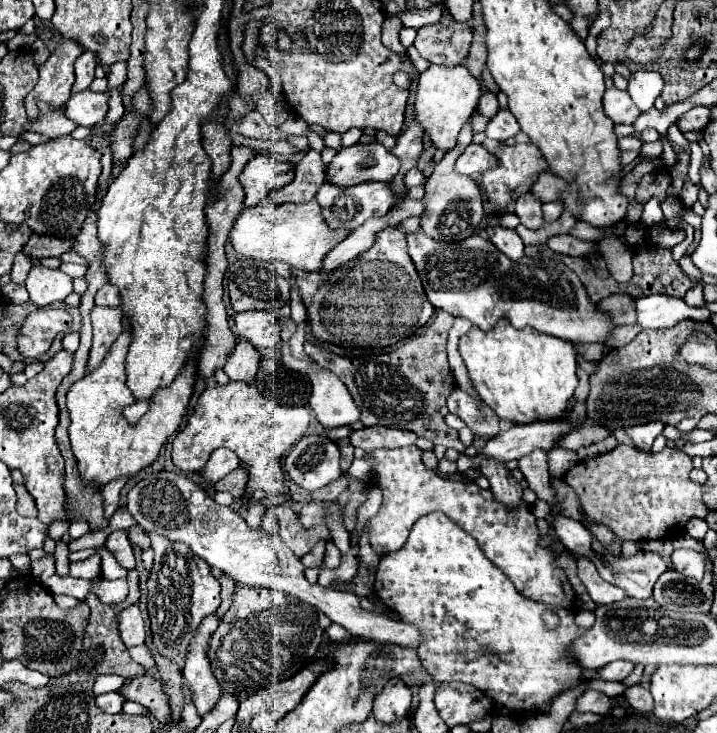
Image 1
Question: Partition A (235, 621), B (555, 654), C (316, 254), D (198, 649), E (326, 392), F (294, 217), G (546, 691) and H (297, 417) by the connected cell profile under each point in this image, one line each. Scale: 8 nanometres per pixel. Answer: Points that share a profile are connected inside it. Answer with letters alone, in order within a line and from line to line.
A
B G
C F
D
E
H

